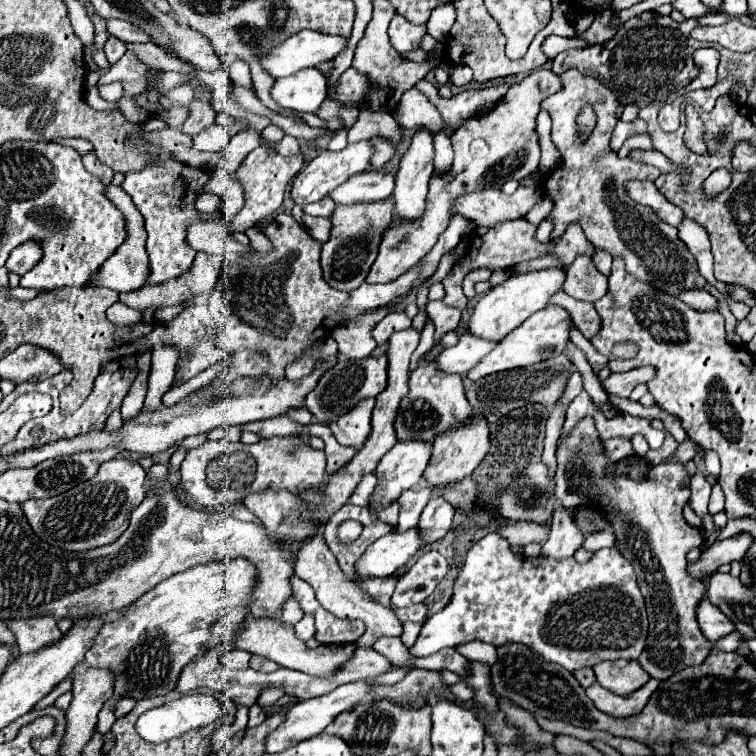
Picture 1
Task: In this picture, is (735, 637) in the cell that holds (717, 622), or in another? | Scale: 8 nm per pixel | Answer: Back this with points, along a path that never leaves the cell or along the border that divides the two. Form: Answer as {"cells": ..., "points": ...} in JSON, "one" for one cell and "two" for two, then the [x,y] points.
{"cells":"two","points":[[711,643],[719,641],[720,638],[723,638],[724,636],[727,636],[728,634],[731,634],[733,631],[735,631]]}

